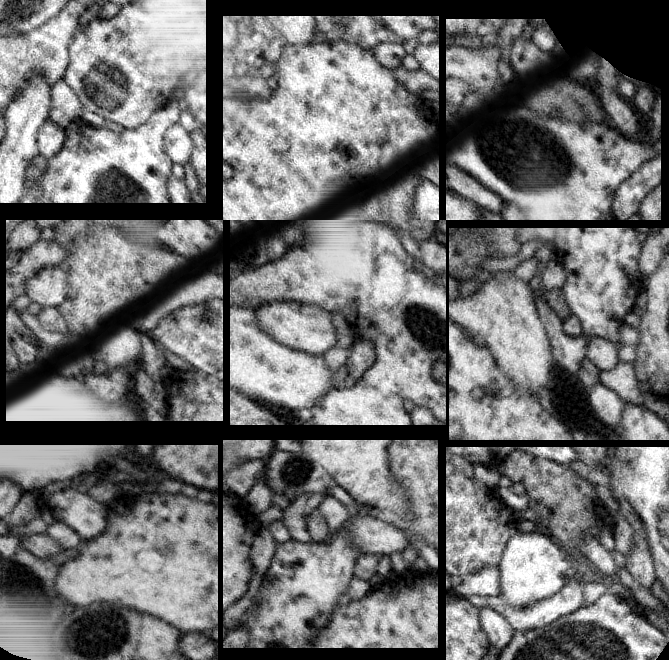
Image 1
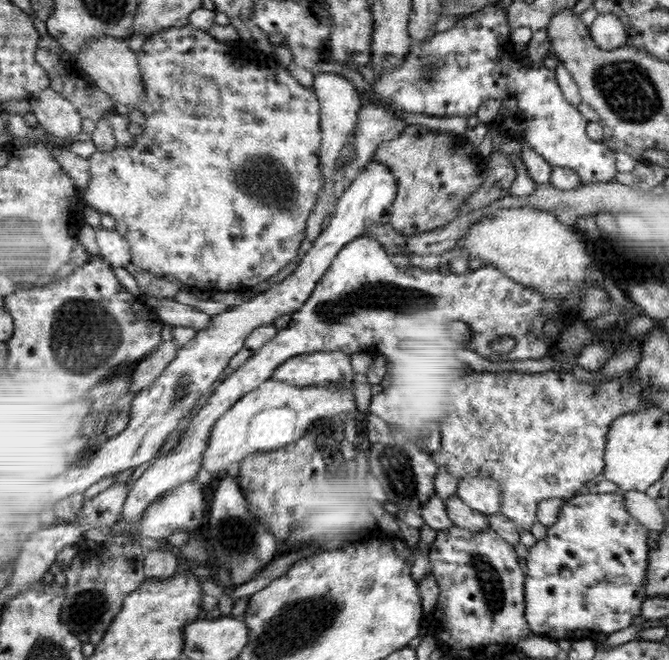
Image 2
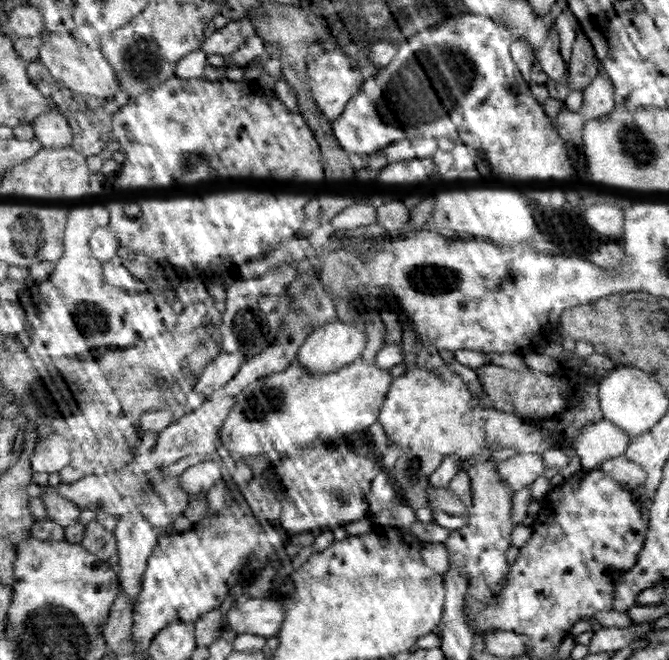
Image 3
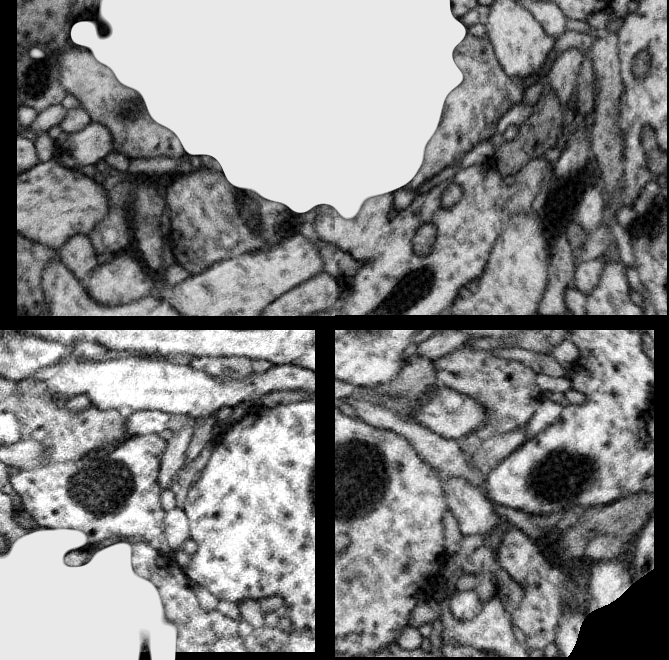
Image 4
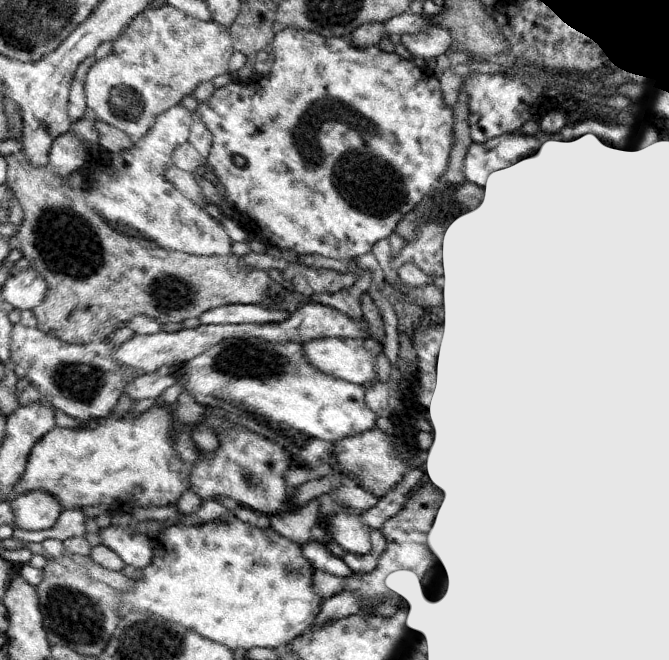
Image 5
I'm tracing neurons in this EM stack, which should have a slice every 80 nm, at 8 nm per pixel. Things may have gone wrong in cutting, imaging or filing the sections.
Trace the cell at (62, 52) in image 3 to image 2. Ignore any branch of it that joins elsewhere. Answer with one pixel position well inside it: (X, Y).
(117, 69)

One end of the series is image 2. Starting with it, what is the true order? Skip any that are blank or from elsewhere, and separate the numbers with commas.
2, 4, 1, 3, 5

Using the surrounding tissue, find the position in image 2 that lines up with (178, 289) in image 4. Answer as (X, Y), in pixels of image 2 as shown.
(230, 451)

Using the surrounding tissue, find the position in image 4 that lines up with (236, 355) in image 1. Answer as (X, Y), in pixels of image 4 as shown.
(250, 284)

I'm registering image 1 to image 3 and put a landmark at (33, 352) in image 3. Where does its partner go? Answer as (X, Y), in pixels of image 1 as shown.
(58, 187)

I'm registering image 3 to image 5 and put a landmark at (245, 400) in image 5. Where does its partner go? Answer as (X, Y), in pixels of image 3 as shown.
(300, 435)

